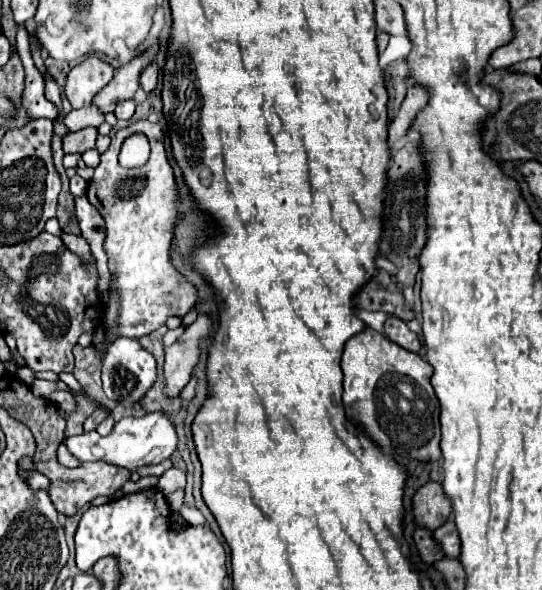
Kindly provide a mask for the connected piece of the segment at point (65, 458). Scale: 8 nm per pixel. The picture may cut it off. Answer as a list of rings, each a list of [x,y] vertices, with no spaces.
[[[60,444],[60,448],[58,448],[58,460],[60,460],[60,464],[64,464],[64,466],[80,466],[80,464],[82,464],[76,456],[70,454],[70,450],[68,450],[64,444]]]

